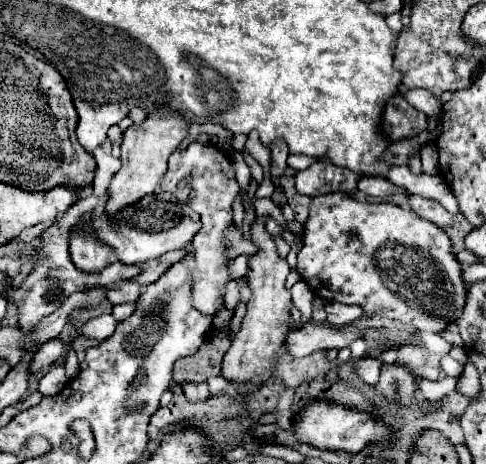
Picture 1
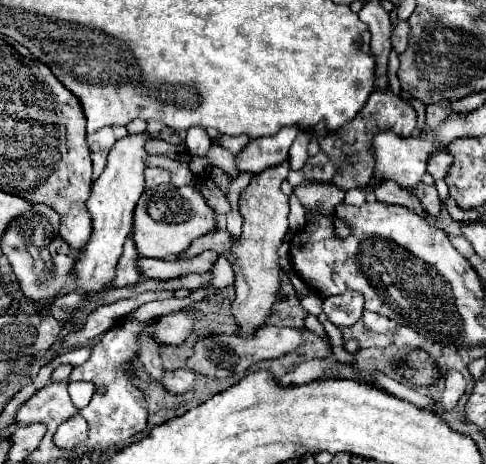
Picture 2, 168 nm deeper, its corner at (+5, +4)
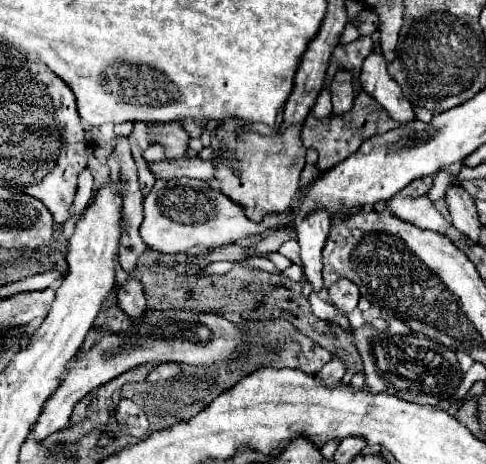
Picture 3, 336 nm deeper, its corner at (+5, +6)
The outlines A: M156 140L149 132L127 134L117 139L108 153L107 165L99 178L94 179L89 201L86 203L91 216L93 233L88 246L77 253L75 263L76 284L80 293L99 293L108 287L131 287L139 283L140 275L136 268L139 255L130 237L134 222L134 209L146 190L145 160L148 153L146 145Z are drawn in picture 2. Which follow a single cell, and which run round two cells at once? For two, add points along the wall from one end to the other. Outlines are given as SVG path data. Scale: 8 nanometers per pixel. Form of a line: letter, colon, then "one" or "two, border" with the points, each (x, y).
A: two, border (129, 236), (123, 244), (122, 252), (114, 267), (113, 276), (109, 282), (110, 285)

